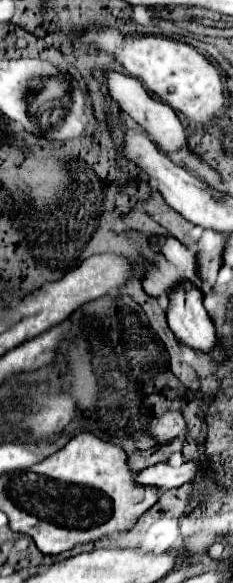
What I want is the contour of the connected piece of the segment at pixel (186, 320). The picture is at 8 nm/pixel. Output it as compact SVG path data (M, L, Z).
M180 287L170 299L168 325L176 339L202 353L210 353L216 347L216 327L202 305L202 293L196 287Z

